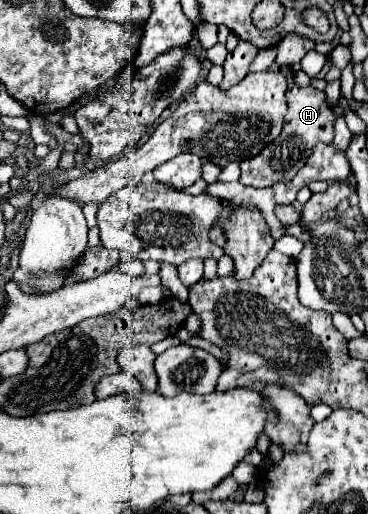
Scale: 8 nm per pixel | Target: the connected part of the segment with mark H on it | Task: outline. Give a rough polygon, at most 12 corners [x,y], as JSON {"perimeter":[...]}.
{"perimeter":[[294,85],[282,133],[242,161],[240,183],[292,181],[332,143],[326,93]]}

